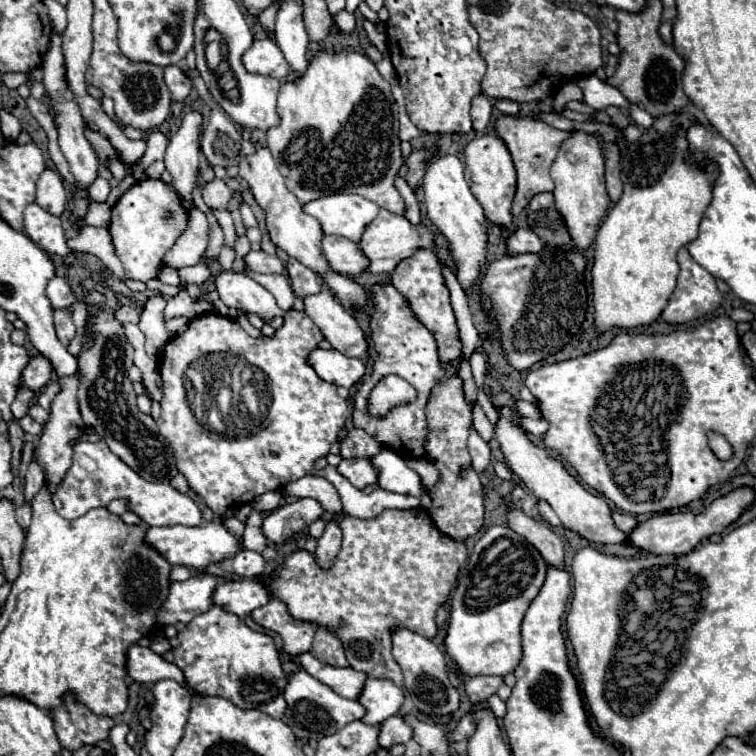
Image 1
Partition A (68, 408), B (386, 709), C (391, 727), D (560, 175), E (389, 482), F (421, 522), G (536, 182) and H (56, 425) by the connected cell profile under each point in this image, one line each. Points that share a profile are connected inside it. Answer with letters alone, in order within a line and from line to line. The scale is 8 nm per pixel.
A H
B
C
D
E
F
G

